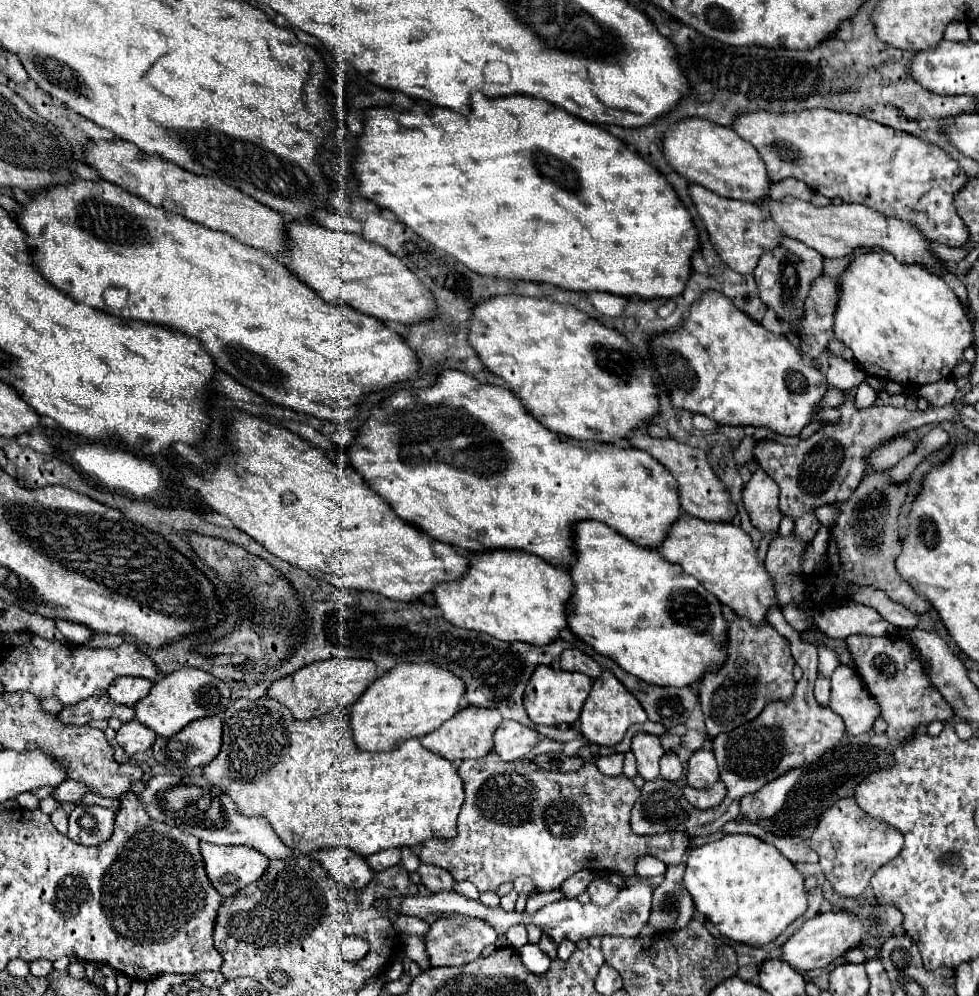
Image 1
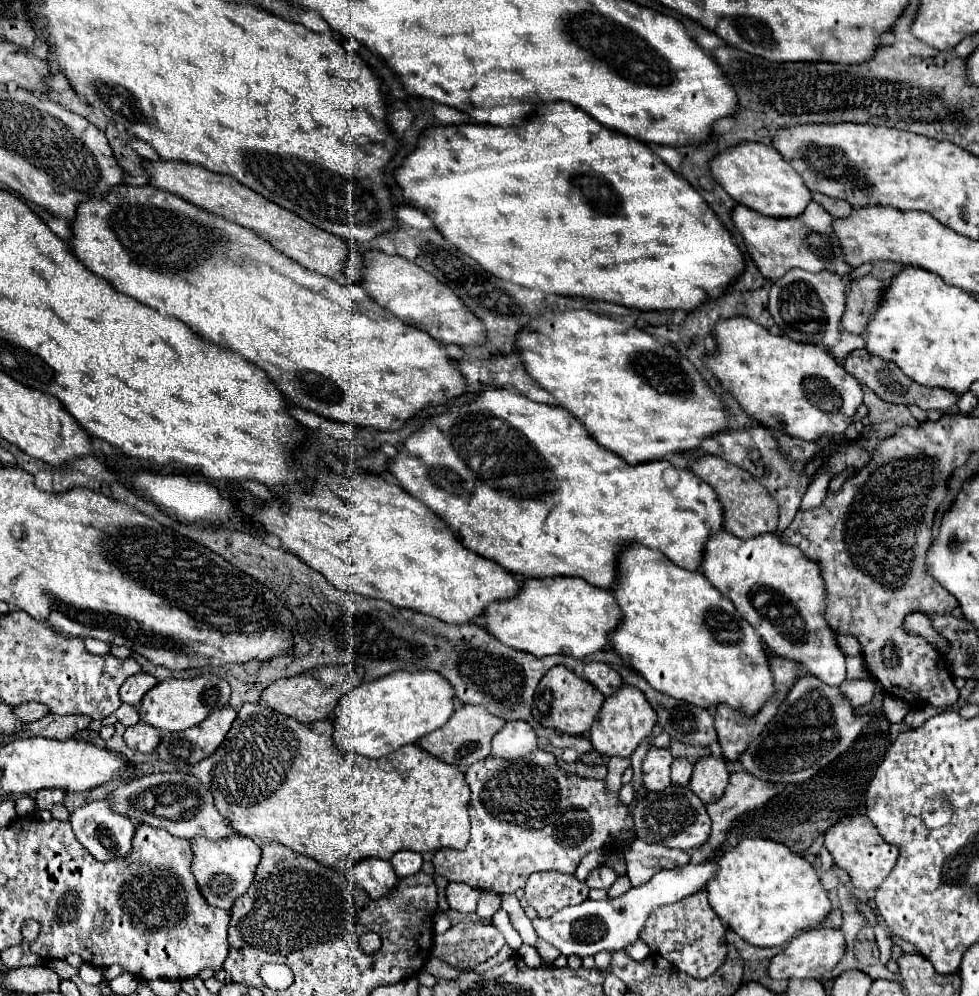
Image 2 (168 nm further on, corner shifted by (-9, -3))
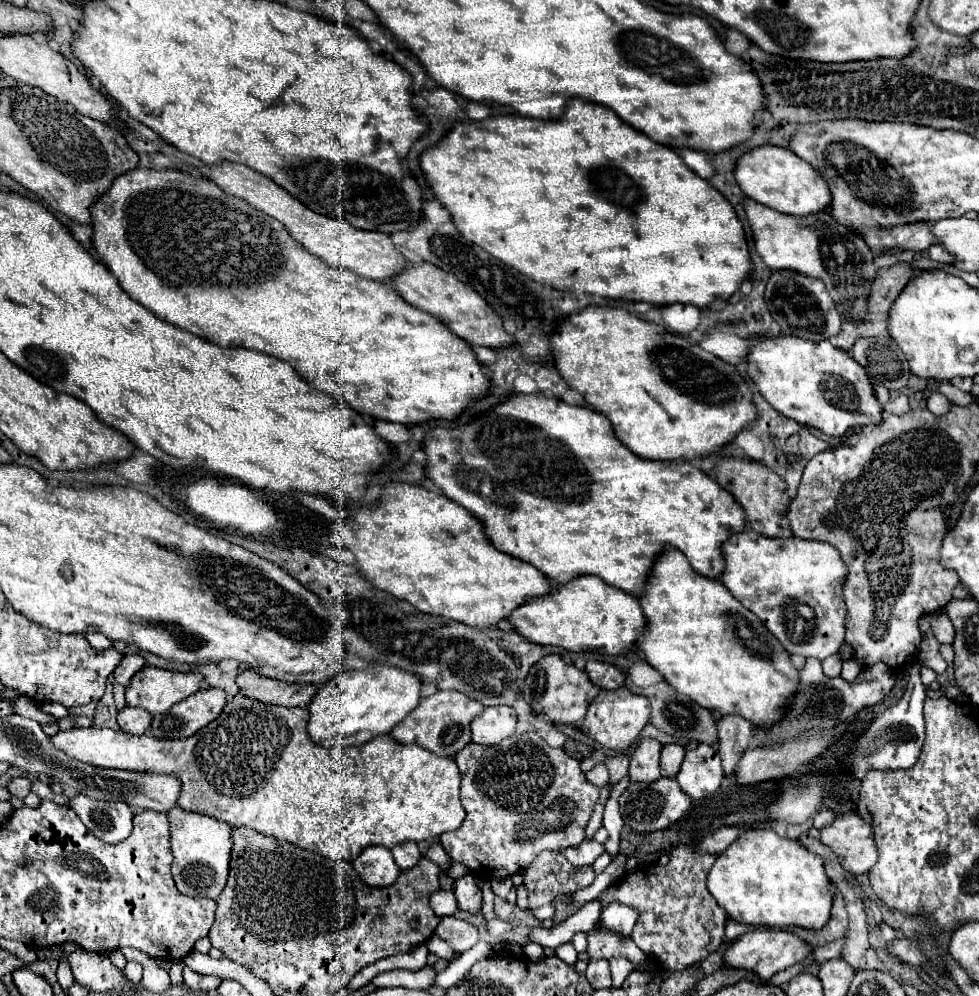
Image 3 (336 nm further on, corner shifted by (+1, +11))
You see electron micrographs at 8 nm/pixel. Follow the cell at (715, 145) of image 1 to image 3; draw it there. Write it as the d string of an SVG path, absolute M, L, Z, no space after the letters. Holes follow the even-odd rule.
M774 144L758 146L740 156L734 164L734 178L748 198L784 214L806 216L812 212L820 212L830 204L830 190L820 172L816 172L788 148L780 148Z

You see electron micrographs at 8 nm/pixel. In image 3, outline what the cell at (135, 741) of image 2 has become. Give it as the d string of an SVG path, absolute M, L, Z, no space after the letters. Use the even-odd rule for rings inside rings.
M126 706L124 710L118 712L118 724L124 732L128 734L134 734L134 736L140 736L140 734L146 734L148 728L150 728L150 720L152 716L148 712L144 712L142 708L130 708Z

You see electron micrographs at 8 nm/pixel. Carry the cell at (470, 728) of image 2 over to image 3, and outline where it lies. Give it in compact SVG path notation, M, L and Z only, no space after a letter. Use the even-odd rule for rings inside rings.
M438 690L436 694L424 698L412 714L408 714L390 734L400 744L418 744L436 756L448 756L452 758L460 748L464 748L470 738L470 722L484 712L484 706L476 700L470 700L462 692L452 690Z

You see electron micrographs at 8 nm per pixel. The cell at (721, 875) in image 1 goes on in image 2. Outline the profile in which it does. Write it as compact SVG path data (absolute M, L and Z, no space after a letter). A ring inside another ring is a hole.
M752 838L718 858L720 870L706 884L708 902L722 922L752 946L784 946L796 932L816 928L828 918L832 906L814 866L788 846Z

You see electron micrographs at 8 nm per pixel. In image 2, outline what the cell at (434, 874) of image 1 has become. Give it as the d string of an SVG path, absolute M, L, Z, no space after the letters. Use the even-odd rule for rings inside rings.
M450 882L446 888L446 898L452 910L462 912L462 914L474 914L480 900L480 892L468 884Z

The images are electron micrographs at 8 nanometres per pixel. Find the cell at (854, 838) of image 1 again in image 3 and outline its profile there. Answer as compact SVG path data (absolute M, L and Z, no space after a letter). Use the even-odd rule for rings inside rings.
M844 812L820 830L820 842L832 848L844 870L866 874L878 860L874 832L858 812Z

